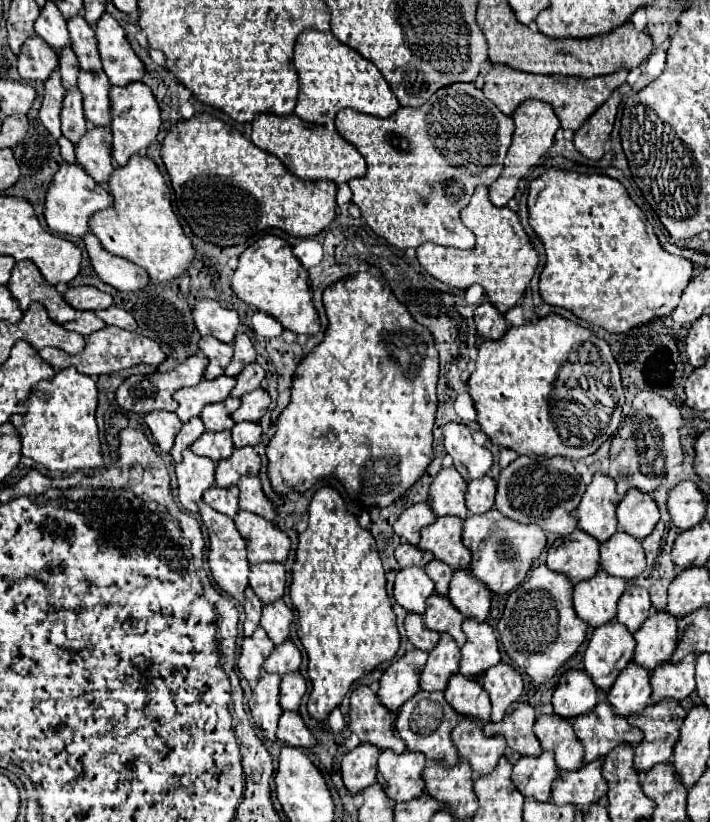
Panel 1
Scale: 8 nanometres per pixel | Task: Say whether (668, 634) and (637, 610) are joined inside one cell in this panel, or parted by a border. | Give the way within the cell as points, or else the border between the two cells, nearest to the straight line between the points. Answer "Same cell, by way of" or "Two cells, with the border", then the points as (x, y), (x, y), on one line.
Two cells, with the border (634, 634), (638, 629), (640, 629), (642, 623), (646, 621), (646, 619), (652, 614), (652, 612)

